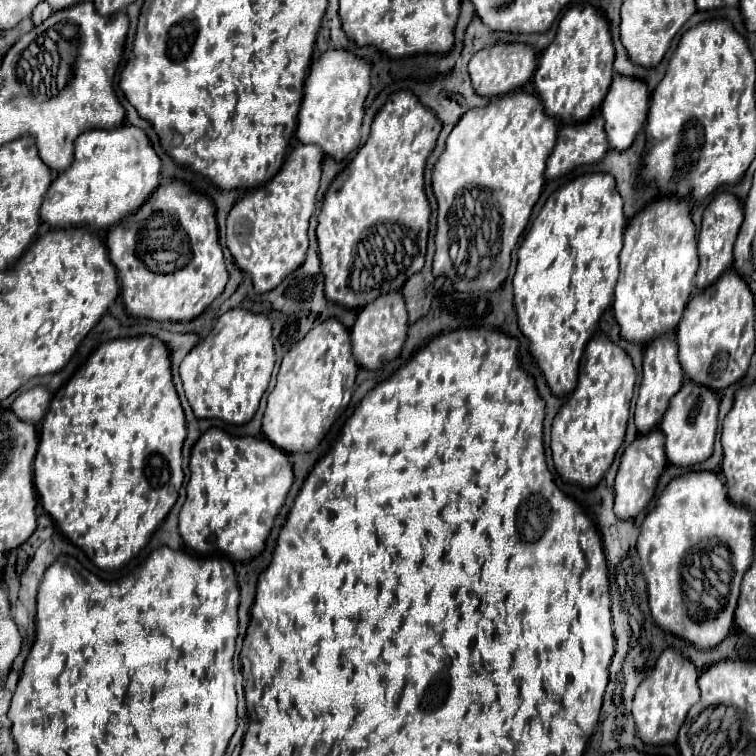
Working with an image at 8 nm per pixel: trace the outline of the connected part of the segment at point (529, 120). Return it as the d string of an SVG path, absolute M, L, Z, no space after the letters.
M515 89L493 99L487 107L469 109L453 127L445 155L433 167L433 195L437 199L437 231L433 275L445 273L457 291L495 291L507 277L511 251L527 227L531 209L545 183L545 161L555 147L557 119L549 117L537 95Z

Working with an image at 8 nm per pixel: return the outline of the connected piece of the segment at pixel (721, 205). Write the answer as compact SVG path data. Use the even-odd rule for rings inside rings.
M719 193L711 199L711 203L703 211L703 223L697 237L697 249L699 249L699 271L695 277L697 289L705 289L707 285L715 283L723 271L727 271L733 265L733 243L737 237L737 231L743 223L743 205L739 197L731 193Z

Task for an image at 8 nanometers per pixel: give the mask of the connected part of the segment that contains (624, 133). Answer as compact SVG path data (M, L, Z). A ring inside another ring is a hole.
M615 75L613 83L609 87L607 97L601 105L601 117L605 121L605 133L609 139L611 149L625 151L633 141L643 123L647 121L649 111L649 89L647 83L643 83L639 77L627 77L627 75Z

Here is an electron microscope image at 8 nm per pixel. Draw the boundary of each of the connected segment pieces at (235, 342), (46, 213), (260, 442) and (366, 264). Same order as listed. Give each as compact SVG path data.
M247 309L223 313L209 335L199 341L181 363L181 381L187 401L199 419L223 419L227 423L247 423L269 387L275 363L271 321Z
M123 123L115 129L93 129L75 141L73 163L57 175L41 205L41 221L51 227L89 225L107 229L119 223L127 213L139 209L155 185L159 185L161 161L151 147L147 133L135 125Z
M211 427L193 445L189 469L191 479L187 485L187 499L179 513L179 533L185 545L199 553L211 553L211 545L215 545L233 561L247 561L259 555L265 547L273 521L285 503L287 491L293 485L293 467L287 453L263 437L231 437L225 435L223 429Z
M409 89L391 93L385 105L375 113L367 143L329 185L319 213L317 245L329 301L347 309L361 309L383 293L399 291L413 273L421 271L431 215L423 187L423 173L429 155L435 151L439 133L441 123L435 113L425 107Z

